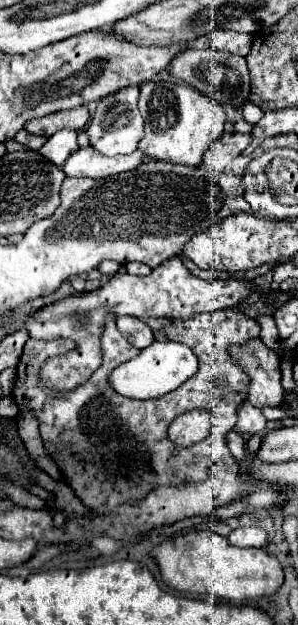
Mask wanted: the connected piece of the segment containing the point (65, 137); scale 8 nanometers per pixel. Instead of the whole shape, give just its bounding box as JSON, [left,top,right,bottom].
[39,131,77,165]

